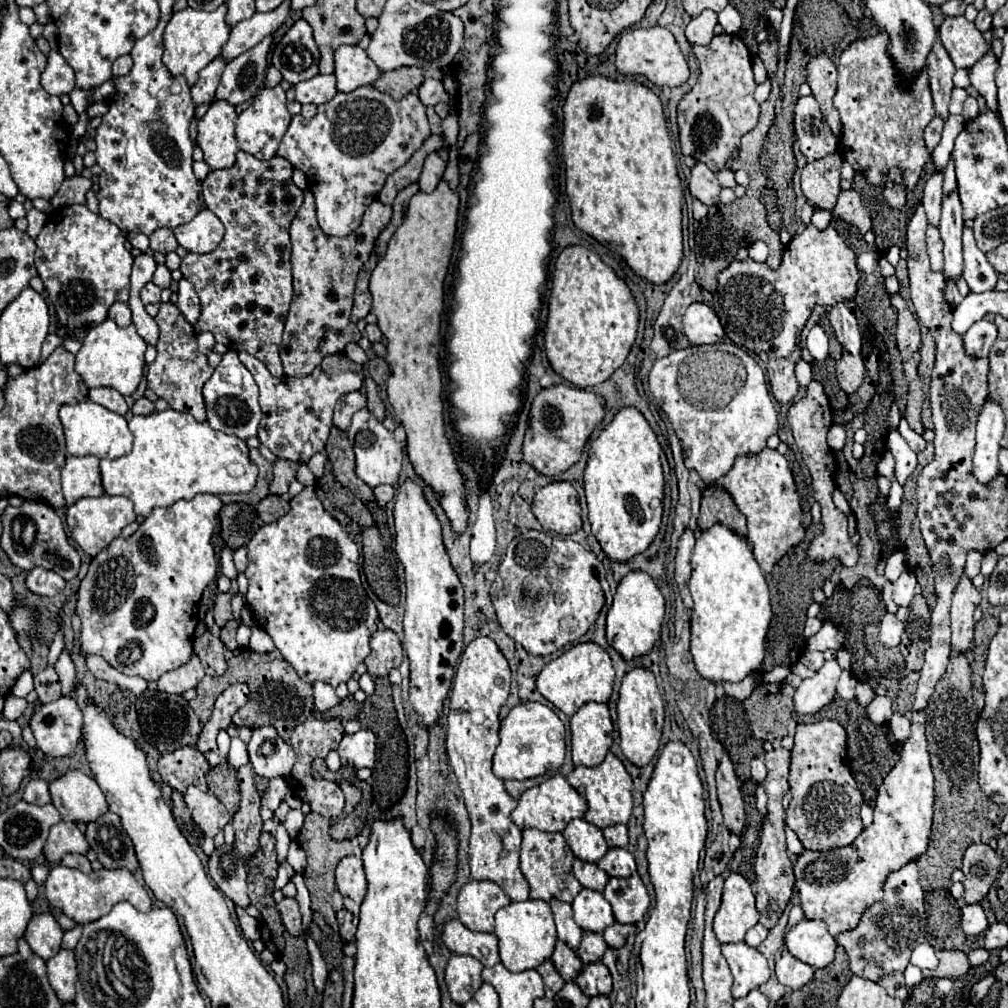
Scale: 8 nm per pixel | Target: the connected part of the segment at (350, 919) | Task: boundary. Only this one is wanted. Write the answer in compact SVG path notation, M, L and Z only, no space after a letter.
M340 909L338 911L338 925L340 925L340 935L344 941L354 941L354 935L356 935L356 925L358 925L358 919L346 911L346 909Z

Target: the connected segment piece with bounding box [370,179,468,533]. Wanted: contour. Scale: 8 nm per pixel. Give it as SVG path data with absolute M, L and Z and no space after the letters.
M442 179L432 193L418 191L410 203L402 225L394 231L386 255L380 259L370 277L370 293L372 293L372 311L378 317L378 327L386 337L388 347L388 365L390 377L386 381L388 401L392 403L398 421L404 425L408 435L408 455L416 469L416 473L430 483L430 487L442 495L440 505L446 511L452 529L456 533L466 529L468 511L464 501L464 485L462 475L458 473L458 465L452 453L452 447L444 435L444 419L442 419L442 377L438 371L438 351L440 351L440 313L444 309L444 277L450 265L454 237L456 237L456 219L458 219L458 193L450 189L450 185Z

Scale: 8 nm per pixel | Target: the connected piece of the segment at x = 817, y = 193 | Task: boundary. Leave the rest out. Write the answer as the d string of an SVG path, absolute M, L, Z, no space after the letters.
M838 153L812 161L802 171L802 193L816 207L832 211L842 191L840 175L842 175L842 159Z

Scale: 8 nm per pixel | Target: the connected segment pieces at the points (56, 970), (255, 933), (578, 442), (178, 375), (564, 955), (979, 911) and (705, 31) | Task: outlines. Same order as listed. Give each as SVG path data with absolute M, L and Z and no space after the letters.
M60 949L48 963L48 981L56 991L56 997L66 1005L76 999L76 961L74 953Z
M236 907L236 915L238 915L238 923L242 927L242 933L246 939L256 941L260 939L260 929L258 929L258 921L254 917L250 917L242 907Z
M552 385L548 389L542 389L532 403L530 427L524 439L524 461L542 475L560 475L580 459L590 433L602 421L602 417L604 397L592 391L570 385Z
M170 303L160 305L160 313L154 317L160 325L160 339L156 345L158 357L152 365L148 365L148 387L162 397L174 411L190 413L198 423L206 423L206 409L202 387L212 377L212 367L208 365L208 357L198 351L196 345L196 329L182 317L178 307Z
M556 941L556 949L552 953L552 961L554 961L556 971L562 975L564 981L572 981L582 969L580 957L564 941Z
M964 905L962 907L962 931L966 935L980 935L988 929L988 919L982 905Z
M702 11L698 17L692 17L692 21L686 27L686 39L690 45L708 45L714 37L714 27L718 23L718 17L714 11Z

